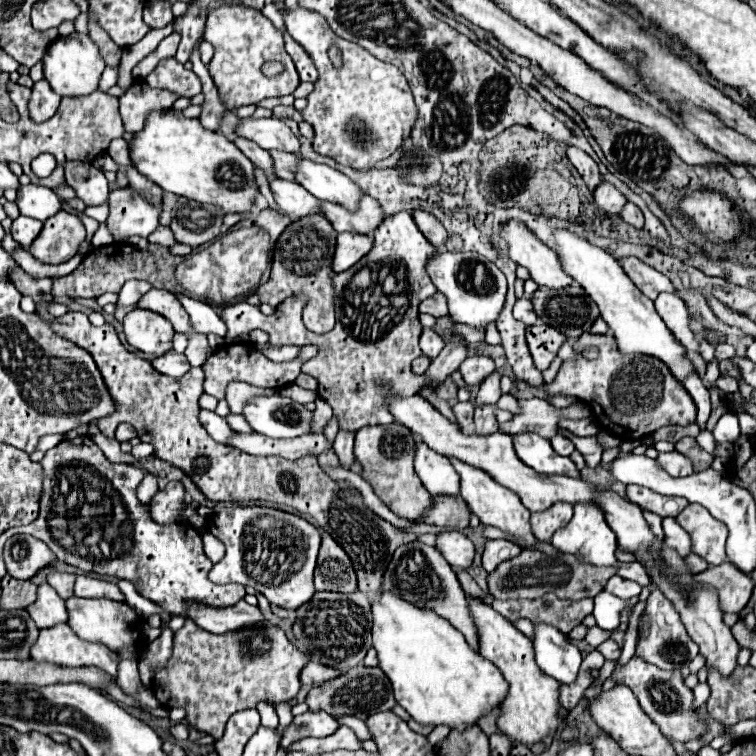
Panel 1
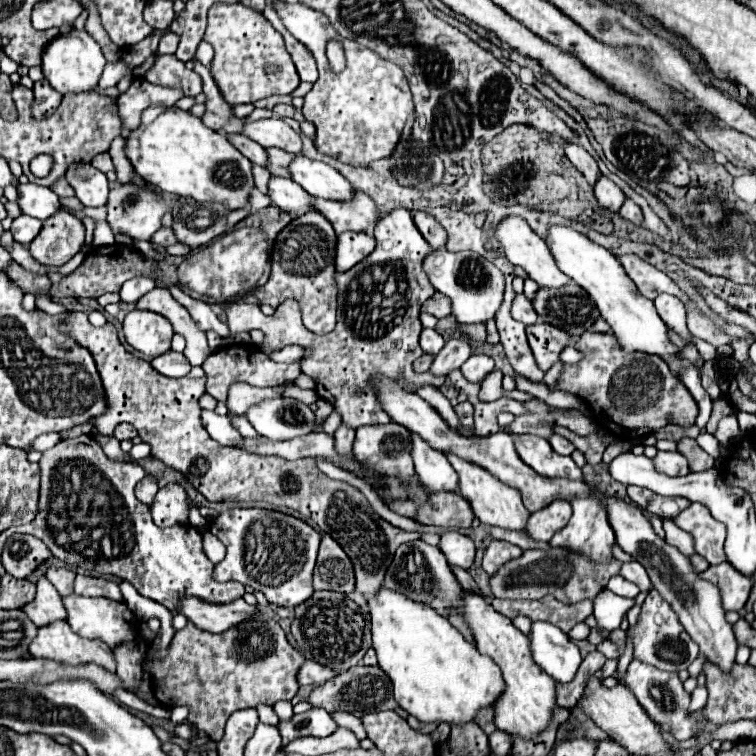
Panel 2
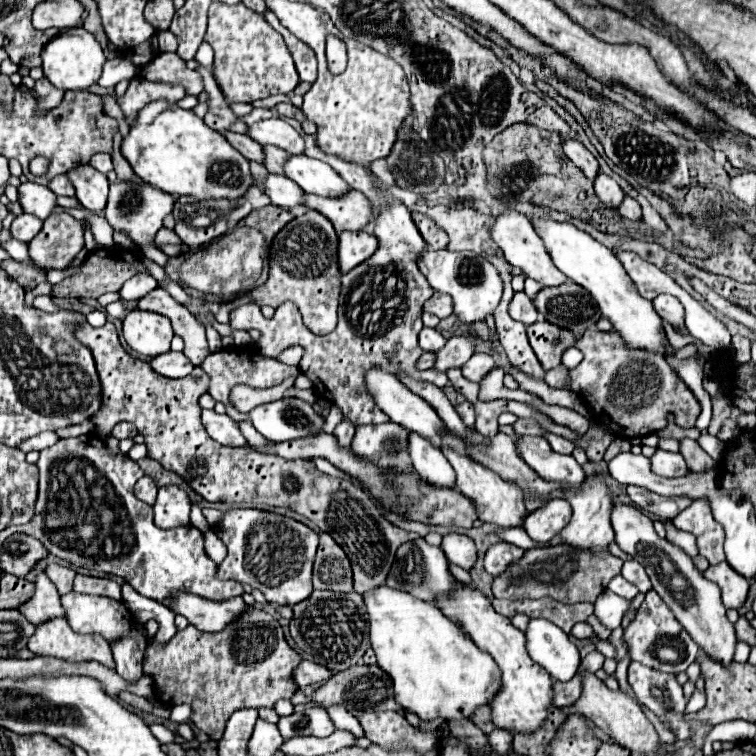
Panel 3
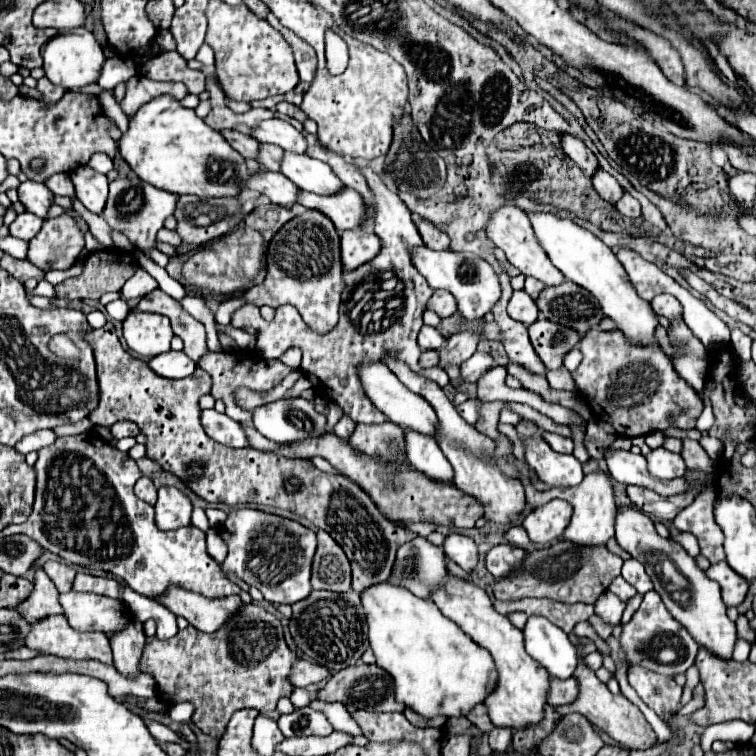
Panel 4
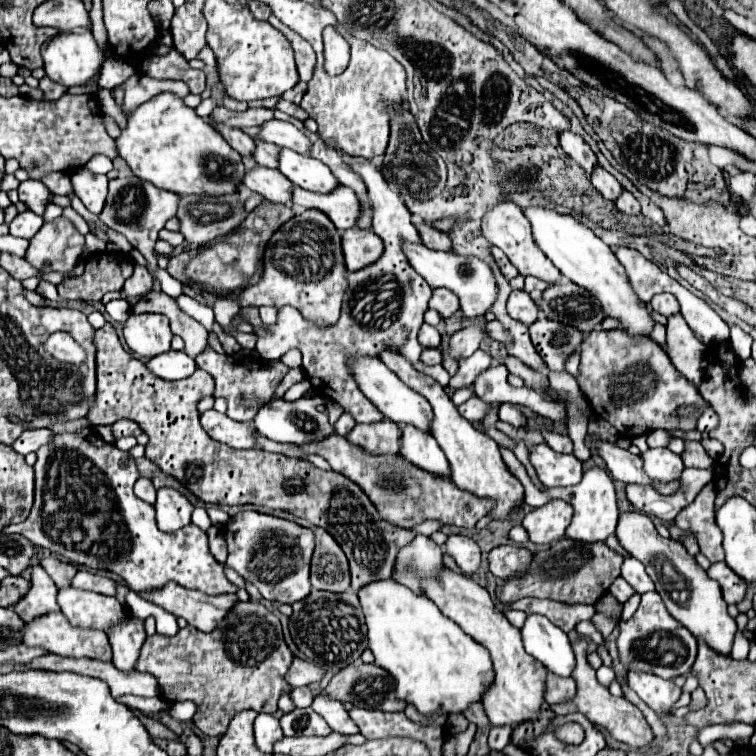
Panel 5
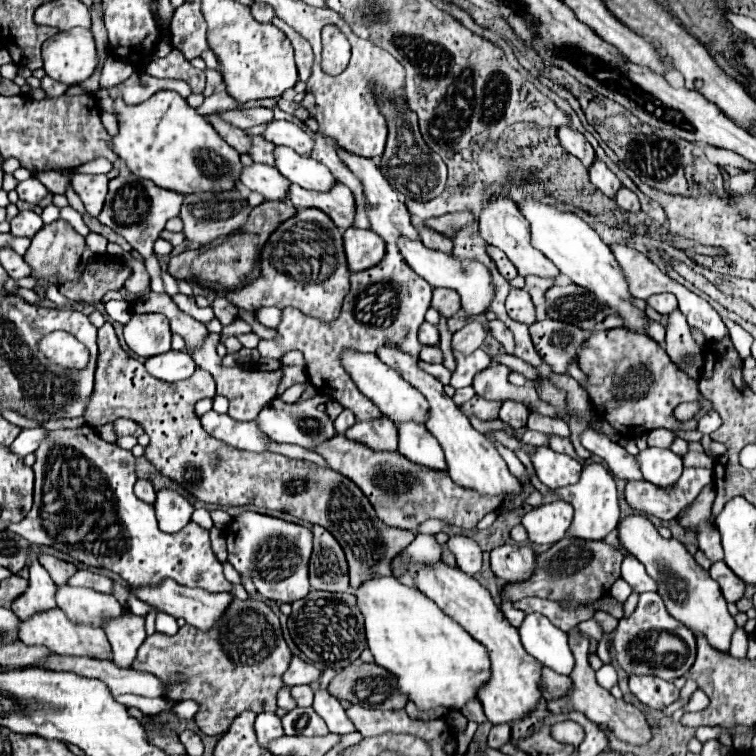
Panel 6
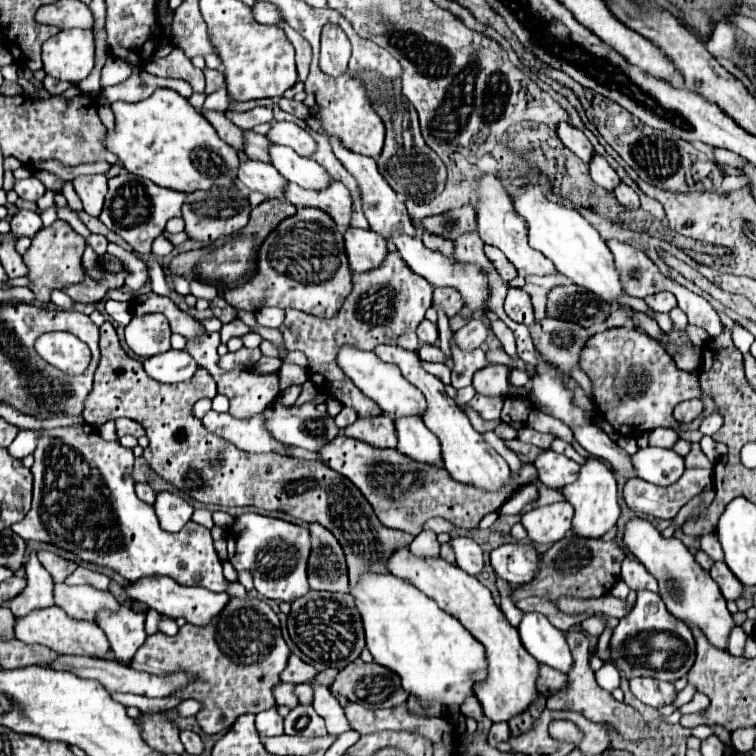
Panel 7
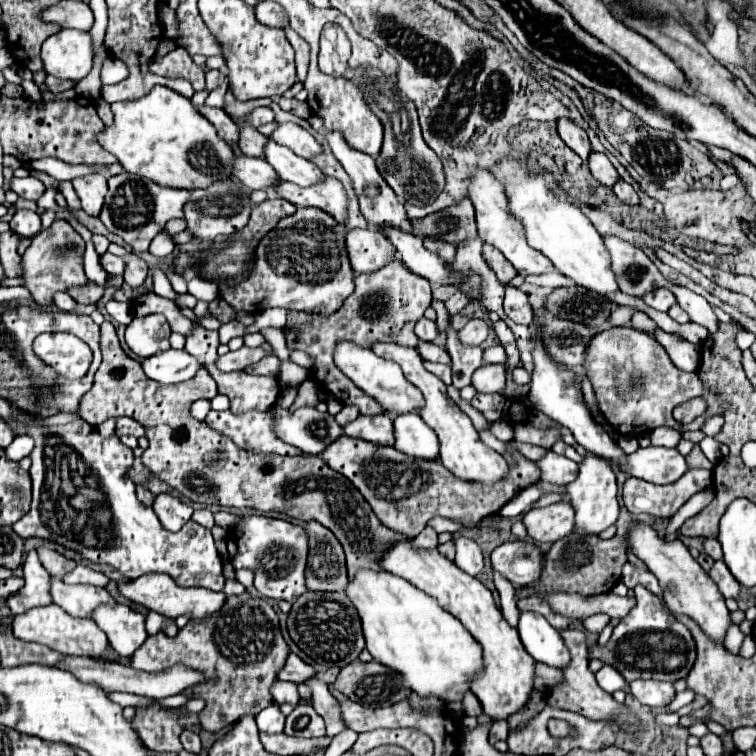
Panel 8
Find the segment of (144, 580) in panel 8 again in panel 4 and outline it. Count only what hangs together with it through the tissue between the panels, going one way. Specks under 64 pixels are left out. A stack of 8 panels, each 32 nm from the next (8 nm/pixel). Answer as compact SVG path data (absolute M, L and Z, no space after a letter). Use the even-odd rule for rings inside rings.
M170 586L164 594L152 596L152 600L162 604L176 616L186 618L194 628L202 632L218 630L242 604L240 596L208 598L198 592L178 588L178 586Z

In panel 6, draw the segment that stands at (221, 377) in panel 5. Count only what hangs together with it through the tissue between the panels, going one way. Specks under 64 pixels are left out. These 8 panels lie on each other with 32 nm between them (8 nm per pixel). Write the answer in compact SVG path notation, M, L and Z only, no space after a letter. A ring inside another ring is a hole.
M208 334L204 338L202 348L196 348L192 352L192 358L196 360L198 368L208 370L214 376L216 394L226 396L230 400L228 414L232 418L236 418L236 420L254 420L260 414L260 410L276 398L276 390L278 390L278 384L280 384L280 378L282 378L282 368L278 368L274 372L258 372L258 370L244 370L244 368L224 368L220 364L222 358L216 354L214 338L216 338L216 334Z

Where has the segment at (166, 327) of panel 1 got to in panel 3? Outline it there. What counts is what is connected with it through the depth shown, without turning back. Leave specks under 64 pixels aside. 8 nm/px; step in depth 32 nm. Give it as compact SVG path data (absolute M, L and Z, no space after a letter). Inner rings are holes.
M132 310L124 318L124 338L128 346L144 356L160 356L170 350L174 336L170 320L162 314Z

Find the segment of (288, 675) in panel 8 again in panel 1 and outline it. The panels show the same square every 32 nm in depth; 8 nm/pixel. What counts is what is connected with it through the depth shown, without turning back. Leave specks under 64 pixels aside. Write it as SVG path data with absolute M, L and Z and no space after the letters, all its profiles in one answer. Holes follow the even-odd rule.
M308 662L300 672L300 682L302 684L322 684L326 680L332 680L334 676L340 676L340 674L342 672L338 672L334 668L328 668L328 666L322 666L316 662Z

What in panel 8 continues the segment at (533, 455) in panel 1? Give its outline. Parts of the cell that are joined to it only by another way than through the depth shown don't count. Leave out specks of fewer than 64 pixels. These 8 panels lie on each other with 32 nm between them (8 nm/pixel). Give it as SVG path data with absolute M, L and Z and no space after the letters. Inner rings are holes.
M548 452L542 460L536 462L538 468L542 470L542 478L544 482L552 482L552 484L570 484L576 480L578 476L578 464L566 456Z

